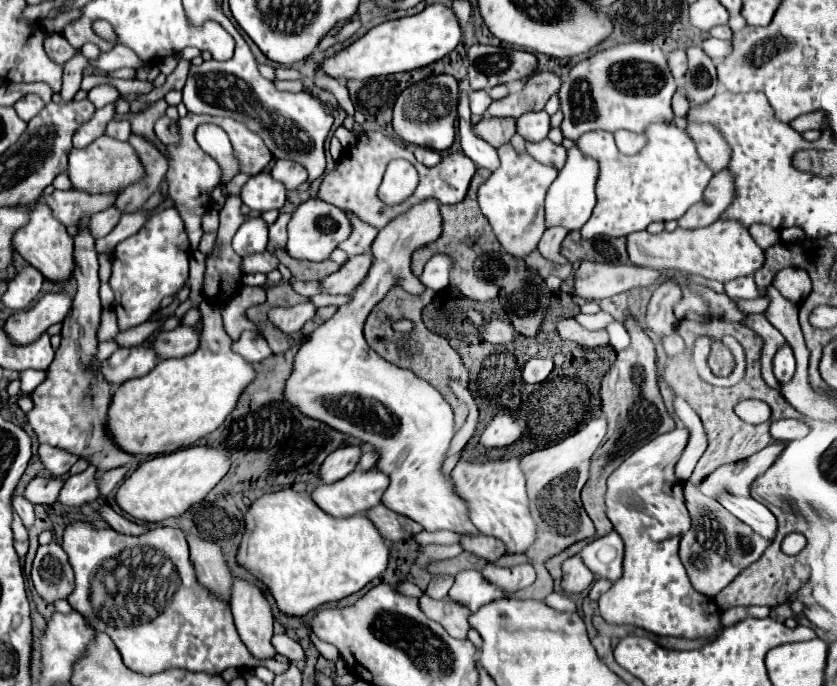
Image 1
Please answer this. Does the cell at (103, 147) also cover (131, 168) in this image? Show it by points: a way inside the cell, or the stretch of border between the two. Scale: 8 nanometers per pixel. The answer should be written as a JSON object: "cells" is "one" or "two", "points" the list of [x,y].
{"cells":"one","points":[[120,153]]}

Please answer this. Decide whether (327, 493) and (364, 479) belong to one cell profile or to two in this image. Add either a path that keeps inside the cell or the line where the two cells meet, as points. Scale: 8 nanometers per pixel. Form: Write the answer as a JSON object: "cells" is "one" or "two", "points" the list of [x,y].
{"cells":"one","points":[[345,485]]}

